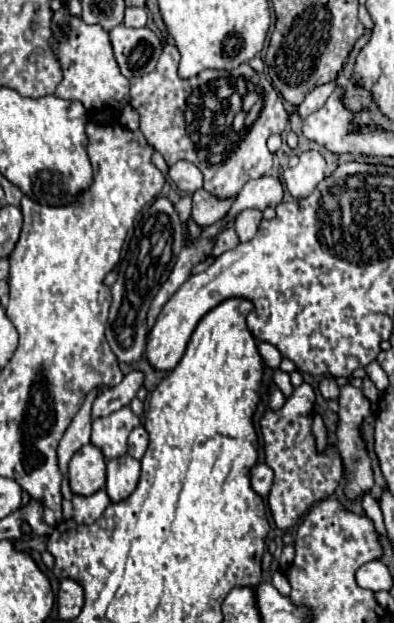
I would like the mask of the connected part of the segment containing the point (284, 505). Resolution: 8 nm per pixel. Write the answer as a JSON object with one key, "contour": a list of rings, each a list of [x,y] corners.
{"contour":[[[303,382],[299,388],[295,388],[293,396],[287,398],[287,404],[281,410],[268,409],[261,419],[267,464],[275,472],[275,482],[269,494],[269,508],[277,528],[283,530],[293,528],[313,504],[329,498],[343,476],[343,464],[335,448],[327,448],[325,452],[317,454],[311,434],[313,404],[315,392],[309,384]]]}

